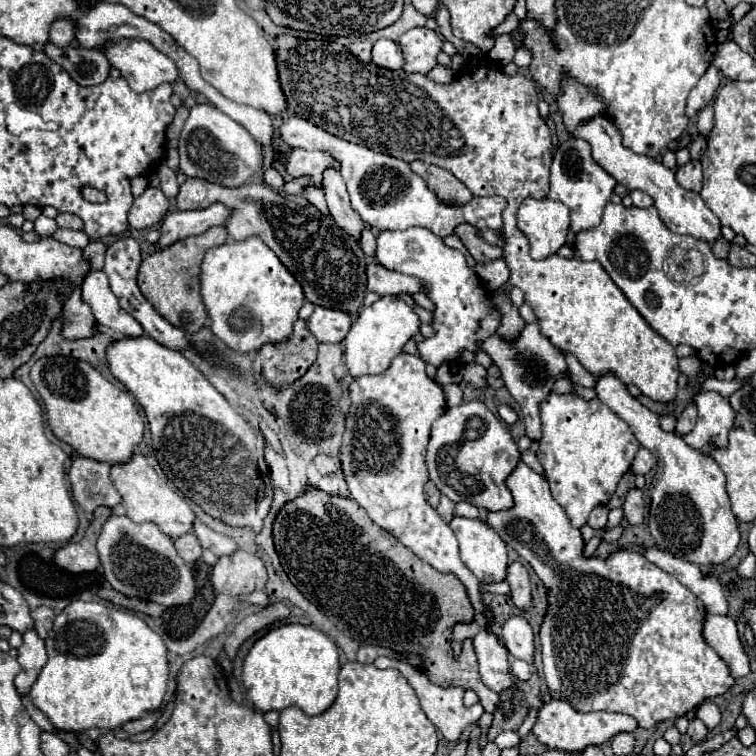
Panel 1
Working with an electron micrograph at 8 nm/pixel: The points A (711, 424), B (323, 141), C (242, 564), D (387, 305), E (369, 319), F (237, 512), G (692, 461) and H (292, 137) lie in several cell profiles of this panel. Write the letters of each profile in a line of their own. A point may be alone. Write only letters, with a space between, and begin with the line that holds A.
A
B H
C
D E
F
G

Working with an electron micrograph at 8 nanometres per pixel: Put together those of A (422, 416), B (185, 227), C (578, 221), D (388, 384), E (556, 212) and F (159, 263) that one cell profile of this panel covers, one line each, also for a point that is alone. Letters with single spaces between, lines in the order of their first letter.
A D
B
C
E
F

